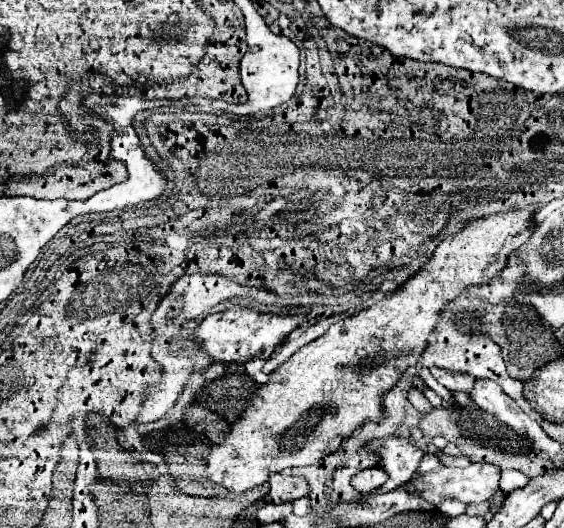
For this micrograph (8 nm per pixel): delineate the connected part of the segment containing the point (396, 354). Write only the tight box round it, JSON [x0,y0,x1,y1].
[205,206,535,494]

